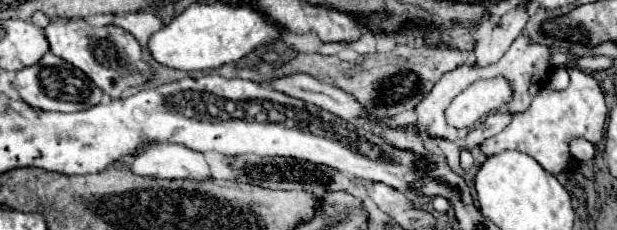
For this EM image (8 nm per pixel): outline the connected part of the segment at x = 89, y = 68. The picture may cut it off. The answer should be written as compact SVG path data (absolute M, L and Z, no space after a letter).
M75 18L75 20L51 20L47 28L43 28L45 38L49 42L49 50L83 70L103 92L107 92L113 98L119 98L121 92L127 86L145 84L149 80L149 66L139 58L131 56L131 62L127 60L127 54L121 50L121 40L131 42L129 32L125 32L119 26L91 26L89 22Z

